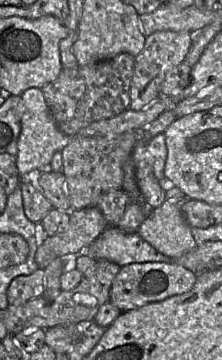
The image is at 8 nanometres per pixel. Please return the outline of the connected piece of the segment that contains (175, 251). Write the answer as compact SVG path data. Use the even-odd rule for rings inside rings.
M189 199L165 200L159 207L150 210L147 218L137 231L144 241L149 243L158 252L170 258L179 258L194 250L197 246L191 233L191 227L186 222L181 211L182 204L185 200Z

